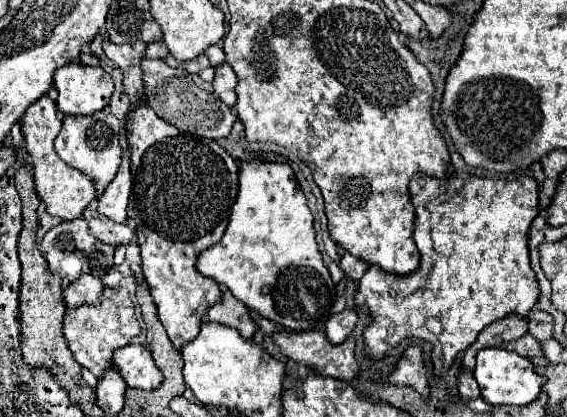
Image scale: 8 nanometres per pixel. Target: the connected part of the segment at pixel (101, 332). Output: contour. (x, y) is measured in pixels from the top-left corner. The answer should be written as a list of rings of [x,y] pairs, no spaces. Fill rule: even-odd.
[[[103,287],[101,299],[95,305],[81,305],[75,309],[67,309],[63,319],[63,335],[73,351],[73,357],[79,365],[89,369],[97,379],[103,377],[103,373],[113,367],[113,351],[127,345],[133,337],[141,333],[139,321],[135,317],[135,307],[129,297],[129,291],[119,287]]]

